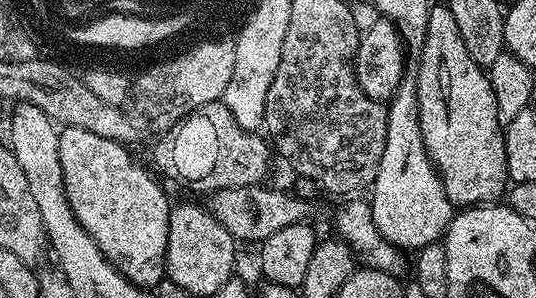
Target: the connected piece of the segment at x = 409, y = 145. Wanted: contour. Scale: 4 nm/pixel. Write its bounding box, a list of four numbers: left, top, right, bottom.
[370,80,454,251]

